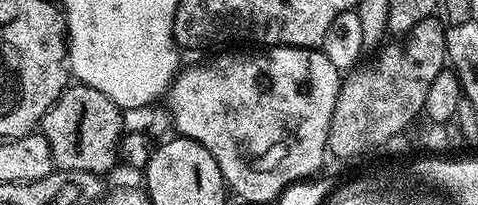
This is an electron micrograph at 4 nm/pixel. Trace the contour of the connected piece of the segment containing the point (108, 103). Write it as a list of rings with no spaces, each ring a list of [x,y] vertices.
[[[80,83],[70,84],[61,98],[45,112],[39,126],[39,132],[51,147],[54,166],[57,169],[105,175],[119,161],[121,138],[127,129],[121,116],[123,110],[94,87]]]

